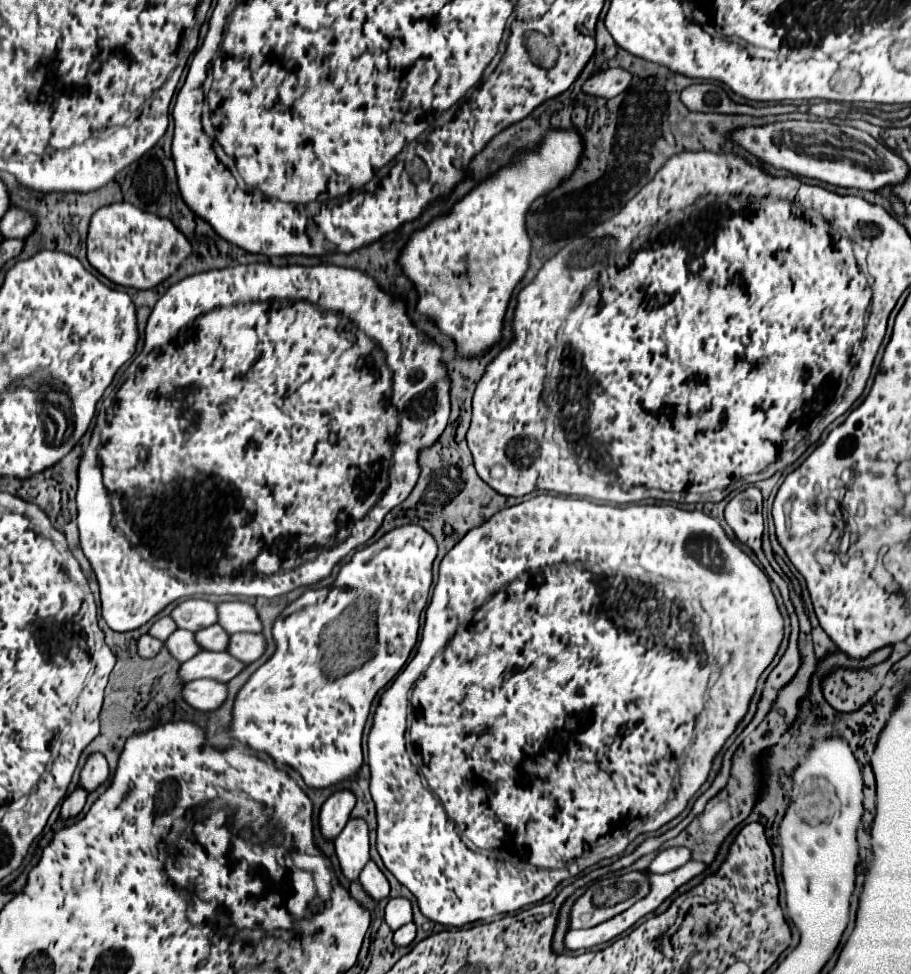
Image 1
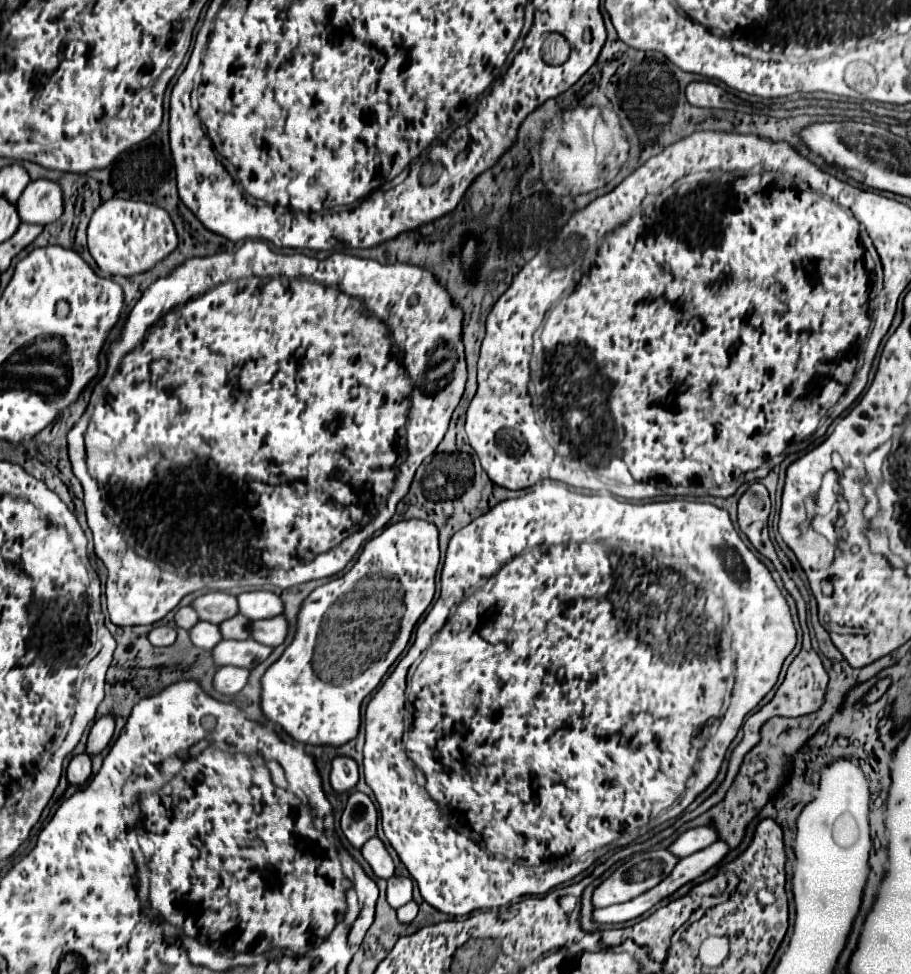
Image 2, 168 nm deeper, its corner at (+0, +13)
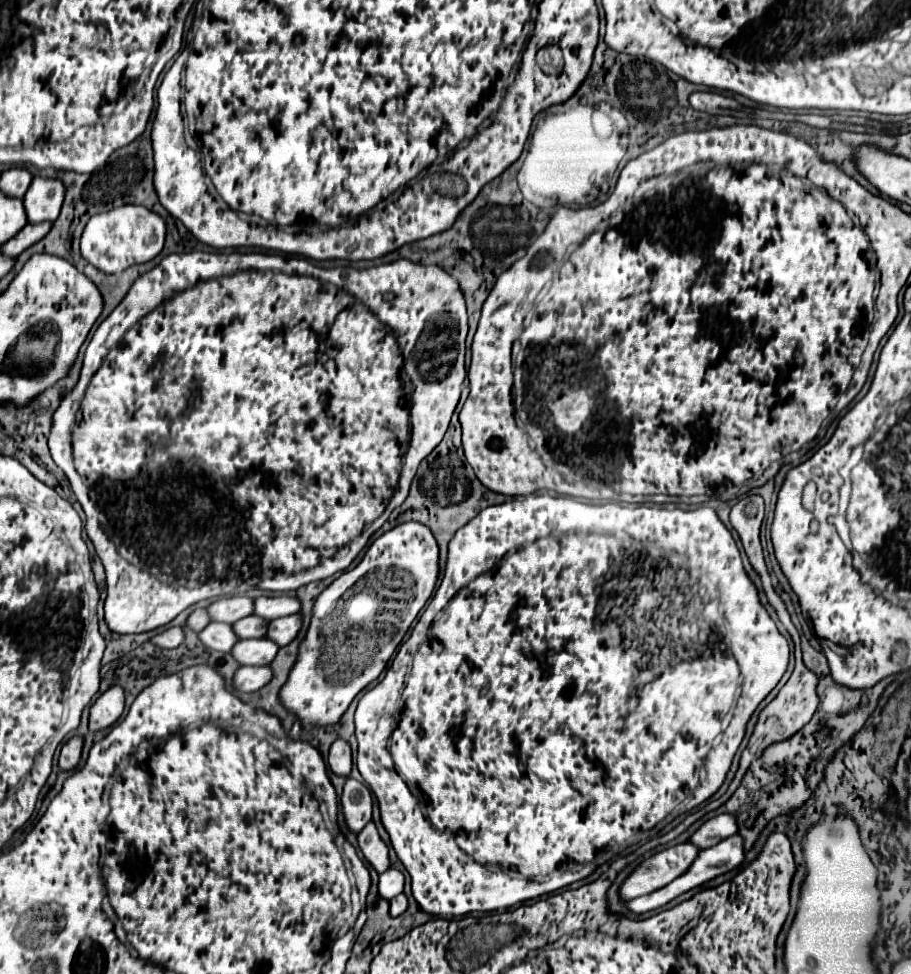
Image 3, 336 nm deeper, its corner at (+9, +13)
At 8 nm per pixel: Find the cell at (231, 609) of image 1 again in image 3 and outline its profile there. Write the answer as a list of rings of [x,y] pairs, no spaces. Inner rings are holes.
[[[257,597],[253,599],[253,615],[261,617],[261,619],[277,619],[277,617],[285,617],[285,615],[293,615],[301,609],[299,601],[295,597]]]

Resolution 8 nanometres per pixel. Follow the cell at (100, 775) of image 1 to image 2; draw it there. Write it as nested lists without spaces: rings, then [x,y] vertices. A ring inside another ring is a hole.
[[[104,715],[94,723],[94,727],[90,729],[90,735],[88,735],[88,743],[86,743],[88,755],[100,753],[108,745],[108,741],[114,733],[114,725],[116,725],[114,715]]]

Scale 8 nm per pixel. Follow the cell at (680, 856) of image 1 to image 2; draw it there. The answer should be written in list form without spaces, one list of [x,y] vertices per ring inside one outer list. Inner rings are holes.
[[[712,825],[696,827],[696,829],[688,829],[686,833],[682,833],[668,849],[678,857],[688,857],[700,849],[706,849],[708,845],[716,843],[718,839],[720,837],[718,837],[716,827],[712,827]]]

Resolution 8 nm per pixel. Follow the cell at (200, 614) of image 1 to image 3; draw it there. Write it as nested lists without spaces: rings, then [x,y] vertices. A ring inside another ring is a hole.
[[[235,595],[235,597],[221,597],[213,601],[207,607],[207,613],[211,621],[221,621],[221,623],[235,623],[241,617],[247,617],[253,613],[253,599],[245,595]]]

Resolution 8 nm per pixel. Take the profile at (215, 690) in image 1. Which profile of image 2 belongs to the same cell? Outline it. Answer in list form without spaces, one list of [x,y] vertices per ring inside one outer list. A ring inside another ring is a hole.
[[[220,667],[214,675],[214,687],[224,695],[234,695],[246,687],[248,677],[250,677],[250,669]]]

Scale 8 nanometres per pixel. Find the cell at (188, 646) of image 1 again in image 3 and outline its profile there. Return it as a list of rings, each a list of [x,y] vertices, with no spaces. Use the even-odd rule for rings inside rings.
[[[209,623],[203,631],[197,633],[199,635],[199,641],[207,647],[207,649],[213,649],[213,651],[223,651],[223,653],[229,653],[233,643],[237,641],[237,637],[233,635],[233,629],[231,625],[227,623]]]

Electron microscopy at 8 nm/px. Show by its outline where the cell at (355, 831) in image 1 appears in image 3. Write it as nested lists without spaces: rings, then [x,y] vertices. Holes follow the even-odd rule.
[[[347,779],[341,795],[341,811],[349,831],[359,833],[371,821],[371,791],[355,779]]]

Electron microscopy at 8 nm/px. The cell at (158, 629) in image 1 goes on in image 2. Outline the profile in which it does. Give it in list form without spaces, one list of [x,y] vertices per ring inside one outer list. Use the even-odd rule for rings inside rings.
[[[182,607],[182,609],[178,609],[178,613],[176,613],[176,625],[178,627],[182,627],[182,629],[190,629],[190,627],[194,627],[196,623],[200,621],[200,617],[198,617],[198,613],[192,609],[192,607]]]

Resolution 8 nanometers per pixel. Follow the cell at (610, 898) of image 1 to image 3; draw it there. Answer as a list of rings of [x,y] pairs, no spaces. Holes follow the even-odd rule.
[[[683,843],[643,859],[621,883],[619,897],[623,901],[629,901],[665,887],[665,883],[671,883],[671,879],[675,879],[677,875],[681,875],[681,871],[685,871],[685,867],[689,867],[689,863],[697,857],[697,851],[699,849],[693,849],[691,843]]]

